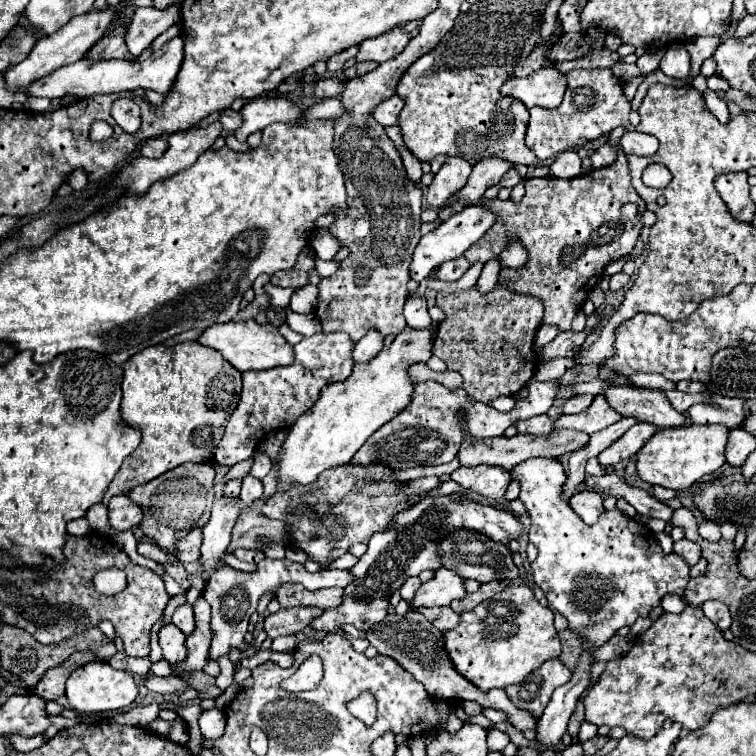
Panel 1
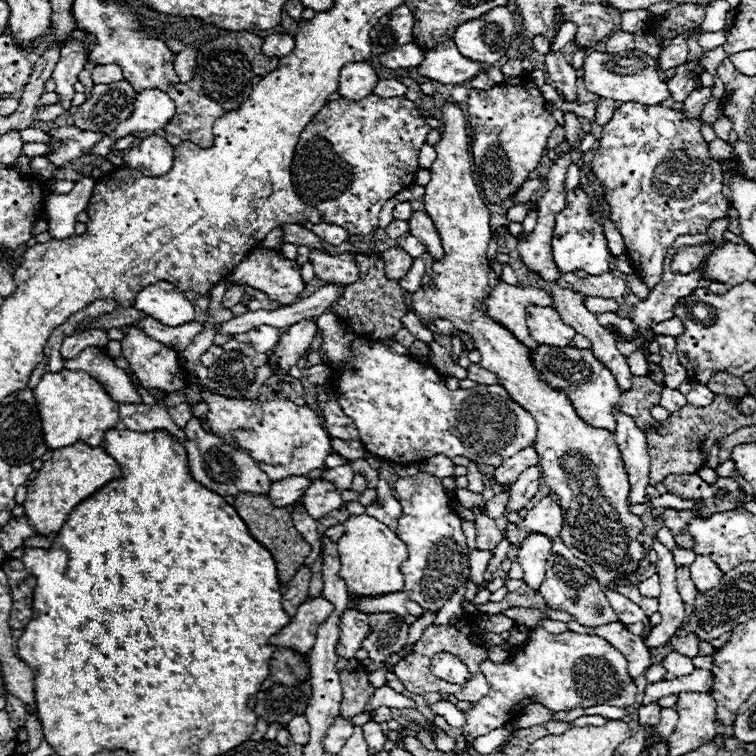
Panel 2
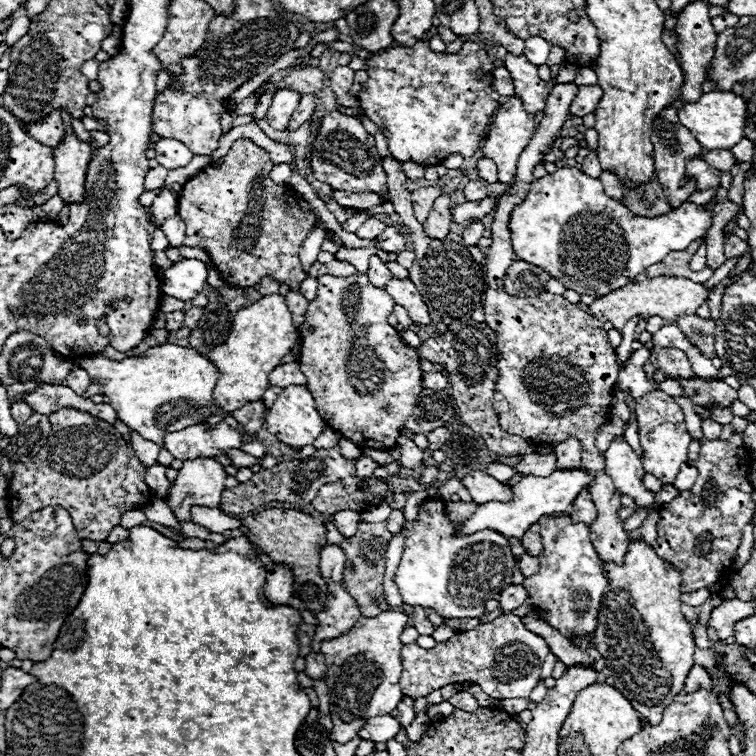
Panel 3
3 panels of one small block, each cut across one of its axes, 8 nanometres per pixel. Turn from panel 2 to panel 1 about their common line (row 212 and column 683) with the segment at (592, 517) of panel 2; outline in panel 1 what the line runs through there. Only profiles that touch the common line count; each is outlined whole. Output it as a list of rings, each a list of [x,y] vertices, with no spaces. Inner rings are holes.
[[[722,424],[714,426],[684,426],[684,428],[664,428],[656,432],[644,448],[636,454],[636,474],[648,482],[658,484],[672,490],[686,490],[696,480],[702,478],[702,474],[716,472],[724,462],[724,446],[728,440],[728,428]]]

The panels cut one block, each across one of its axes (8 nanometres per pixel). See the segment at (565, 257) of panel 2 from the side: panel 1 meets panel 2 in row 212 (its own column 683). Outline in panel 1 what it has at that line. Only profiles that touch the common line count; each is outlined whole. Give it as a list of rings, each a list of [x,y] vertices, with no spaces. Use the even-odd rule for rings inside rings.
[[[530,458],[522,464],[518,464],[512,470],[512,478],[520,482],[520,500],[524,502],[524,506],[530,512],[532,524],[530,524],[530,542],[538,548],[538,556],[532,562],[532,578],[536,582],[536,586],[544,592],[550,608],[554,608],[556,612],[560,612],[566,620],[568,620],[568,630],[582,634],[584,644],[582,644],[582,656],[576,664],[576,668],[572,670],[572,678],[568,680],[568,684],[556,688],[556,692],[552,694],[542,718],[538,720],[538,728],[536,728],[536,740],[542,744],[556,744],[562,740],[562,734],[568,728],[568,720],[578,704],[578,698],[582,696],[582,692],[590,686],[590,668],[594,664],[594,640],[588,638],[588,634],[606,634],[606,638],[602,638],[600,642],[608,642],[618,628],[622,626],[632,626],[636,622],[636,618],[648,618],[650,610],[660,606],[662,598],[666,594],[684,594],[684,588],[690,580],[690,566],[682,560],[682,556],[678,554],[664,554],[662,548],[658,546],[654,532],[644,526],[638,524],[634,518],[624,516],[620,510],[612,510],[612,512],[602,512],[598,522],[594,526],[588,526],[580,520],[580,516],[576,516],[570,508],[570,504],[562,498],[562,484],[566,482],[566,474],[562,464],[556,458]]]

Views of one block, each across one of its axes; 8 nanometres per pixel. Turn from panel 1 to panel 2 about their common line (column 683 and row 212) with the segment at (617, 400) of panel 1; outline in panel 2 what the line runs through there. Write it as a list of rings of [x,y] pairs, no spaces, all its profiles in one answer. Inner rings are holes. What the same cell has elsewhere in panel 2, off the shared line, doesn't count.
[[[412,212],[408,224],[410,224],[410,234],[418,236],[428,246],[428,252],[432,254],[434,260],[438,260],[438,258],[444,256],[440,236],[438,236],[438,232],[434,228],[432,218],[426,212]]]

